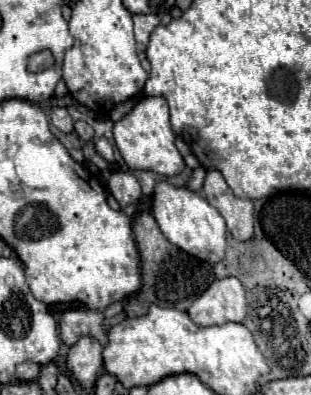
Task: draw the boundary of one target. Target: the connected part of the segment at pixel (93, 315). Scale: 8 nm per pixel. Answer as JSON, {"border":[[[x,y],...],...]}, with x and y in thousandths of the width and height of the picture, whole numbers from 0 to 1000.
{"border":[[[370,765],[338,790],[289,790],[289,785],[219,785],[193,805],[193,856],[206,871],[232,876],[251,866],[257,851],[296,851],[328,876],[347,871],[347,851],[322,815],[334,805],[357,805],[395,785],[392,765]]]}

